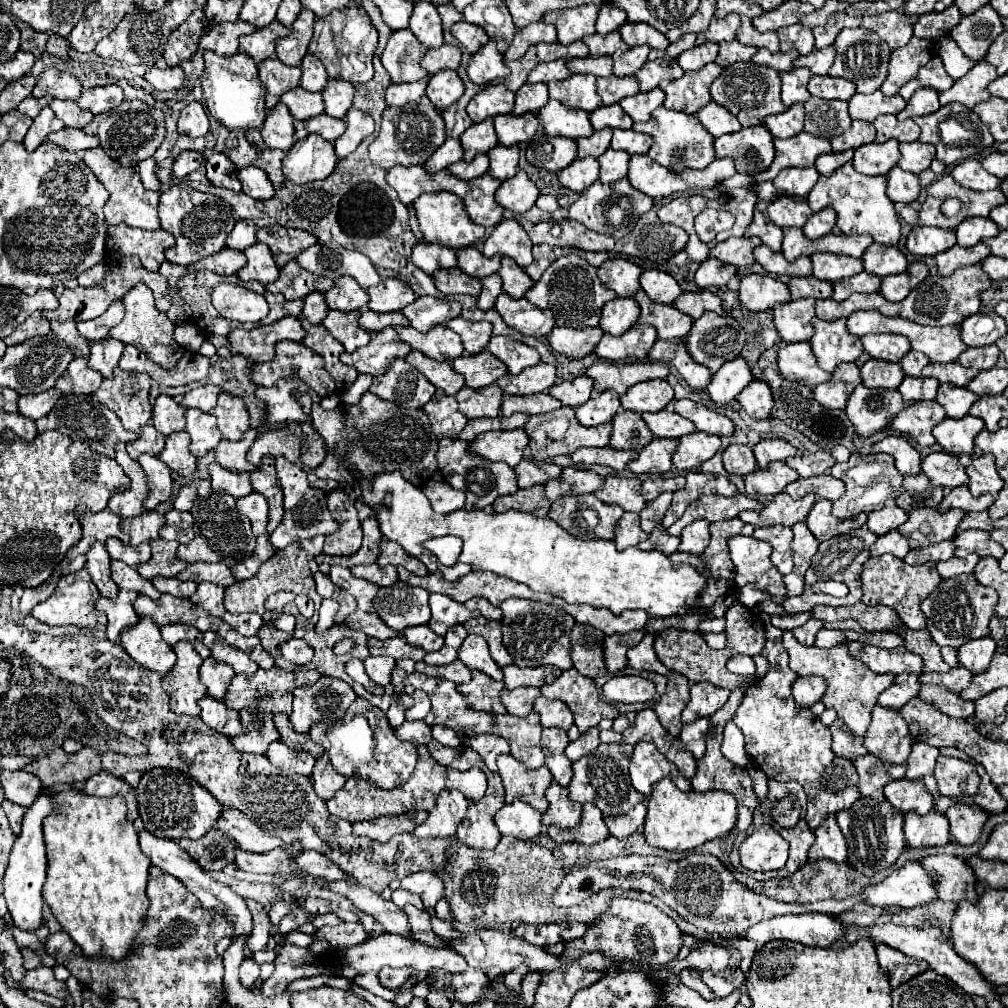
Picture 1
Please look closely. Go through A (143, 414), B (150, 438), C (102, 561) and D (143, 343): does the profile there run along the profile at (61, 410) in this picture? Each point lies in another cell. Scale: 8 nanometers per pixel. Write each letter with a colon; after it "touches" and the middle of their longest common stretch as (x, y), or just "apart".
A: touches (115, 413)
B: touches (133, 440)
C: apart
D: apart

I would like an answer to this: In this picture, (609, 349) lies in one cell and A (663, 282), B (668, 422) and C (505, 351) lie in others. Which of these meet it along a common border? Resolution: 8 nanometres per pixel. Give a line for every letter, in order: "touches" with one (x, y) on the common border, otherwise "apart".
A: apart
B: apart
C: apart

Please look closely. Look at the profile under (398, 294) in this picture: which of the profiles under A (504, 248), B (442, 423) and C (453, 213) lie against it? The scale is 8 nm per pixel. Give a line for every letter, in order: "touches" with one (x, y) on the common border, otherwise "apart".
A: apart
B: apart
C: apart

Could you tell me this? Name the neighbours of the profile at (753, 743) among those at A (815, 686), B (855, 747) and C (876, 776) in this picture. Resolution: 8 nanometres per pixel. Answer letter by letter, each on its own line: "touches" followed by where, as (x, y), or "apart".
A: touches (794, 697)
B: touches (832, 749)
C: touches (857, 778)

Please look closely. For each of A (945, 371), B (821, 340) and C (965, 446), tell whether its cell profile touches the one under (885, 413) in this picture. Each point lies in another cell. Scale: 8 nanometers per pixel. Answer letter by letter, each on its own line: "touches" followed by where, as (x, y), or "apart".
A: apart
B: apart
C: apart

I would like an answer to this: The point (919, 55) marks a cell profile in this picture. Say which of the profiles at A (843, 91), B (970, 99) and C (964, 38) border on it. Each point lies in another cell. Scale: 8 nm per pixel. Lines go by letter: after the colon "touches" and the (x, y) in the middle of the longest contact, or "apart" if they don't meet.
A: apart
B: apart
C: apart

